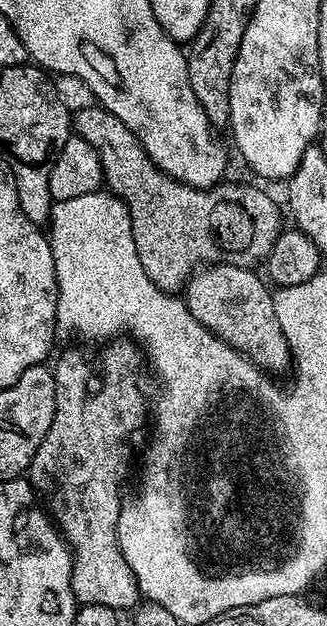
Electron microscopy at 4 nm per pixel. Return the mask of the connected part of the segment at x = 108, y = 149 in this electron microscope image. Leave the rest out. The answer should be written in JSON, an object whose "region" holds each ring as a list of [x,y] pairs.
{"region":[[[97,104],[77,111],[77,113],[73,115],[72,126],[76,131],[77,137],[88,140],[88,144],[92,144],[92,148],[100,156],[100,160],[102,161],[102,177],[105,185],[109,187],[113,193],[124,199],[126,209],[130,212],[130,223],[132,224],[132,232],[134,233],[134,239],[136,240],[136,252],[140,256],[140,264],[144,268],[146,275],[158,285],[158,289],[160,290],[167,292],[181,291],[183,287],[185,287],[190,275],[203,264],[225,264],[227,266],[244,266],[247,268],[257,267],[257,262],[259,261],[259,265],[259,263],[267,257],[279,234],[284,230],[282,214],[278,211],[278,206],[274,203],[274,198],[268,191],[261,190],[258,186],[245,186],[242,182],[223,181],[221,184],[209,188],[199,188],[196,185],[187,185],[186,182],[166,174],[165,171],[163,171],[161,167],[150,158],[150,153],[142,147],[142,142],[139,140],[137,134],[133,134],[119,118],[112,116],[112,112],[103,110],[102,107]]]}

